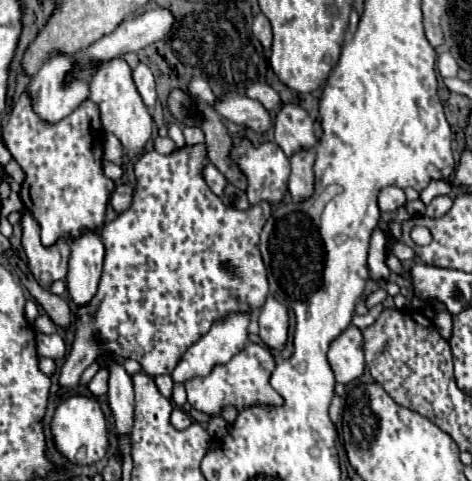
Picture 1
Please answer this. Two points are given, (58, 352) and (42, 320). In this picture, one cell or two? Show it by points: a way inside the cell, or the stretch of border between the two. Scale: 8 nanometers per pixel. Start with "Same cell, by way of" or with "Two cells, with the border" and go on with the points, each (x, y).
Two cells, with the border (36, 331), (42, 332), (43, 334), (54, 334), (55, 332), (60, 332)

